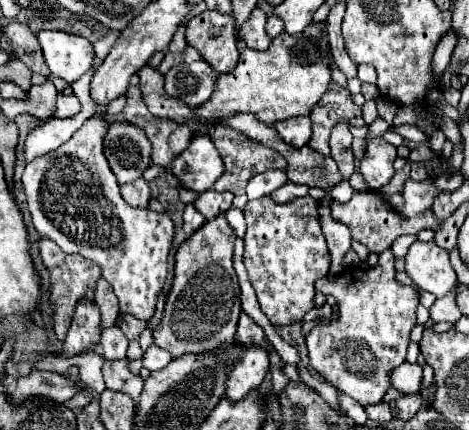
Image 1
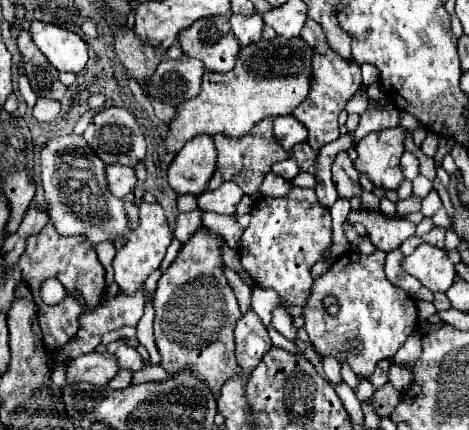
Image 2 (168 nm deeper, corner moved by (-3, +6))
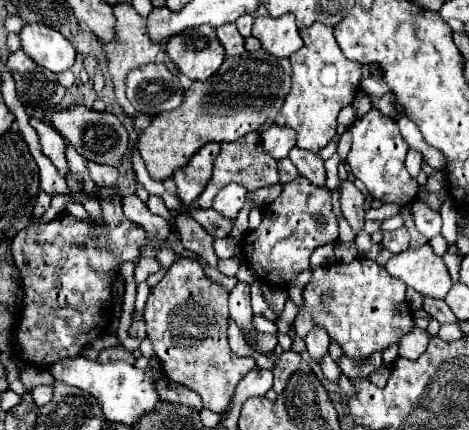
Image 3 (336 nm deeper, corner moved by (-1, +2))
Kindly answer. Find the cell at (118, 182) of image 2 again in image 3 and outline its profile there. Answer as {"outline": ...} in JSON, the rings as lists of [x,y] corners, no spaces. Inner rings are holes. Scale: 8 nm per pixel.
{"outline":[[[86,162],[86,168],[88,168],[88,174],[92,178],[92,182],[98,186],[98,188],[106,188],[106,186],[112,186],[118,178],[118,170],[116,168],[110,168],[110,166],[104,166],[104,164],[94,164],[94,162]]]}

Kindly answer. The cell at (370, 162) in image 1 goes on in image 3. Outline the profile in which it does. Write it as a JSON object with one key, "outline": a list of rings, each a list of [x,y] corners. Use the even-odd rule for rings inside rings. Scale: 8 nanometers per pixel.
{"outline":[[[372,108],[364,118],[358,118],[352,128],[352,150],[348,154],[348,164],[352,166],[354,178],[362,180],[368,194],[388,204],[406,206],[418,196],[418,182],[412,178],[404,166],[408,144],[402,140],[396,120],[384,116],[380,110]]]}

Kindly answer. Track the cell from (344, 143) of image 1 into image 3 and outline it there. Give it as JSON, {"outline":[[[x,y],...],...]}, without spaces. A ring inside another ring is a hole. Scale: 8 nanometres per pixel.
{"outline":[[[346,180],[338,186],[340,190],[340,208],[344,218],[348,220],[350,228],[354,230],[354,236],[362,232],[364,228],[364,194],[354,186],[352,180]]]}

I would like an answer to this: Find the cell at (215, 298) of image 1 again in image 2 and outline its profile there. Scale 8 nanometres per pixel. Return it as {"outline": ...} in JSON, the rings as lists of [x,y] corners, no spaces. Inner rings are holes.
{"outline":[[[206,226],[194,232],[190,240],[180,248],[176,260],[158,280],[158,290],[154,296],[154,310],[156,310],[154,338],[156,338],[158,352],[162,356],[162,368],[168,374],[174,374],[182,368],[190,368],[212,388],[212,392],[216,392],[216,398],[220,394],[222,384],[228,378],[236,376],[236,372],[240,370],[234,358],[234,326],[242,318],[242,314],[238,308],[238,300],[224,274],[224,260],[222,260],[222,248],[220,248],[222,242],[224,238]]]}

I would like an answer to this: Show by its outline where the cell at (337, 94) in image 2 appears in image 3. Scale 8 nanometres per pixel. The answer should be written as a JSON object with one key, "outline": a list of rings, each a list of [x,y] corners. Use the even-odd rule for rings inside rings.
{"outline":[[[312,24],[310,28],[302,28],[300,36],[304,40],[304,46],[294,52],[294,56],[290,56],[292,88],[284,98],[274,124],[292,128],[298,138],[296,146],[318,154],[336,134],[338,112],[348,106],[358,92],[362,64],[342,56],[342,50],[338,48],[338,42],[334,40],[334,30],[330,26]]]}

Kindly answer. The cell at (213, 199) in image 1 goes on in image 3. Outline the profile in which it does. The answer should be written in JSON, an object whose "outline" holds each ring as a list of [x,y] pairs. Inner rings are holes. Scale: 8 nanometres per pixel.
{"outline":[[[228,184],[216,194],[212,208],[224,218],[236,218],[244,202],[246,202],[246,188],[240,184]]]}

